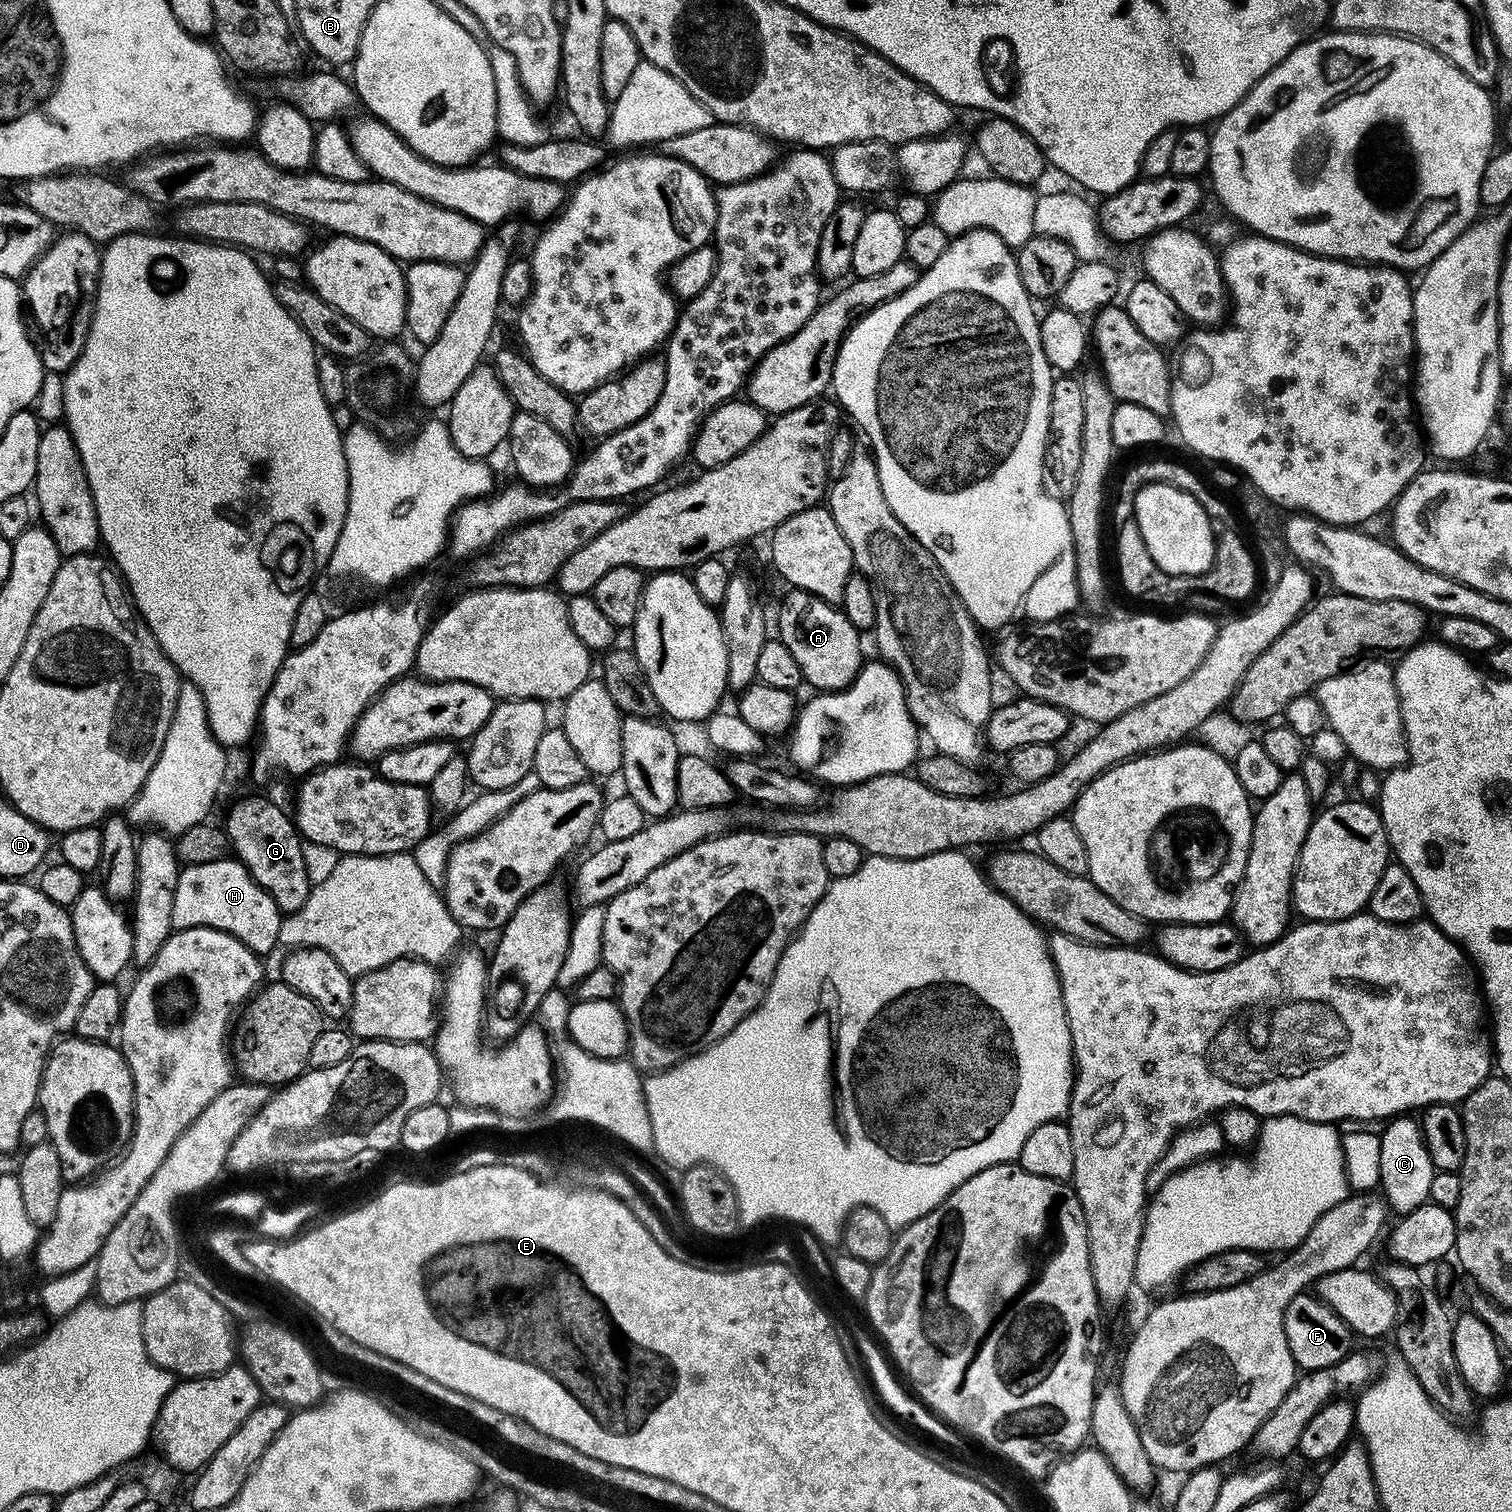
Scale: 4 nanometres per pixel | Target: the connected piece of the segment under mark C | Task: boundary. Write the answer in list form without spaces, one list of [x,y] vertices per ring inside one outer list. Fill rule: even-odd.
[[[1401,1114],[1395,1118],[1389,1119],[1383,1125],[1384,1132],[1379,1133],[1380,1149],[1382,1150],[1382,1162],[1380,1163],[1380,1182],[1379,1187],[1382,1191],[1383,1199],[1386,1201],[1389,1209],[1393,1213],[1403,1214],[1418,1210],[1418,1206],[1429,1203],[1430,1182],[1434,1182],[1436,1177],[1436,1167],[1432,1164],[1430,1150],[1424,1141],[1424,1132],[1420,1128],[1419,1119],[1413,1118],[1408,1114]]]

